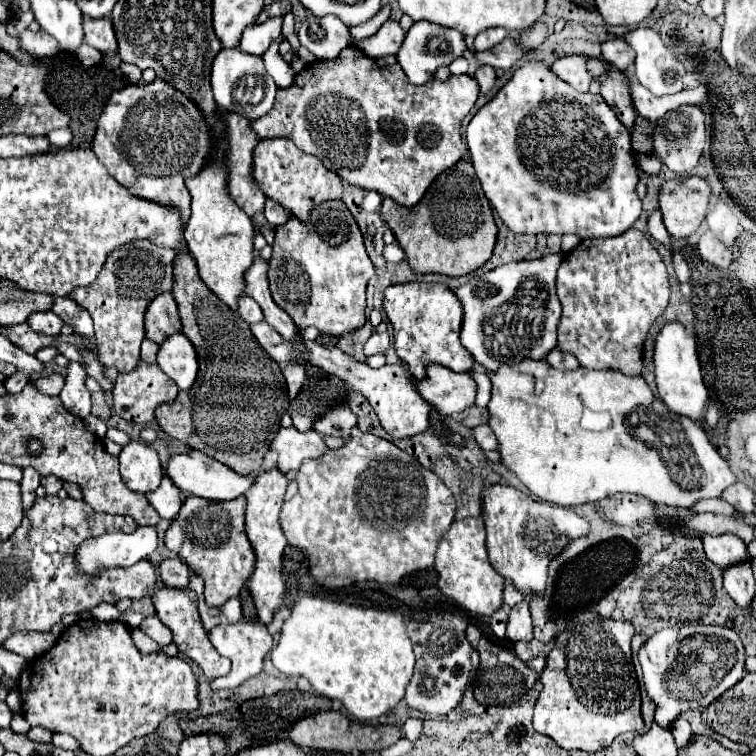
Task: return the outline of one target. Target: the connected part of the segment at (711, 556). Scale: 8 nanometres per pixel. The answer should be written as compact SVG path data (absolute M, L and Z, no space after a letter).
M706 535L702 537L702 543L704 543L708 561L712 561L720 569L750 561L746 543L736 535L718 535L718 537Z

